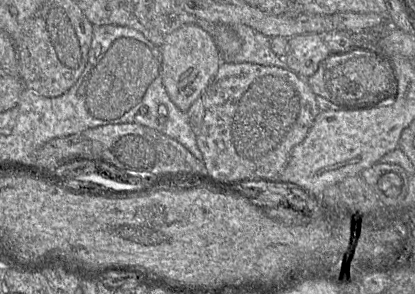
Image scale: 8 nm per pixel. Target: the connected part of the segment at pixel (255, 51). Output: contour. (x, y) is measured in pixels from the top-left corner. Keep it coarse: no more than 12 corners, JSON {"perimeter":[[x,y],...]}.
{"perimeter":[[246,25],[229,27],[241,38],[237,55],[223,62],[288,68],[270,38]]}

